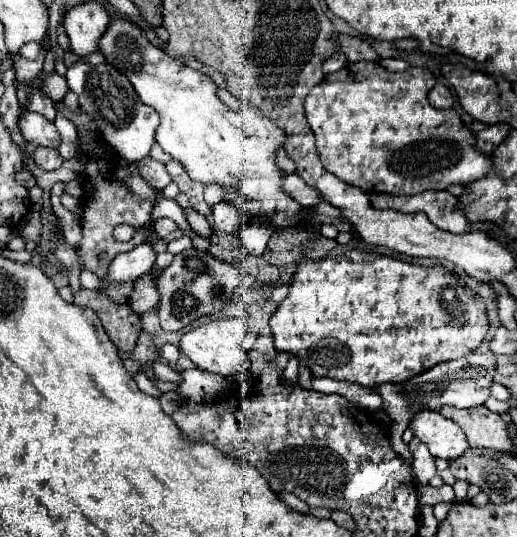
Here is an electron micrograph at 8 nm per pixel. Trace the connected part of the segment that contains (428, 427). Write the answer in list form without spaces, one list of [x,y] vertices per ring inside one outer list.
[[[440,411],[416,413],[410,419],[408,429],[430,449],[434,457],[454,459],[454,457],[460,457],[468,447],[468,441],[462,429],[454,421],[442,417]]]

